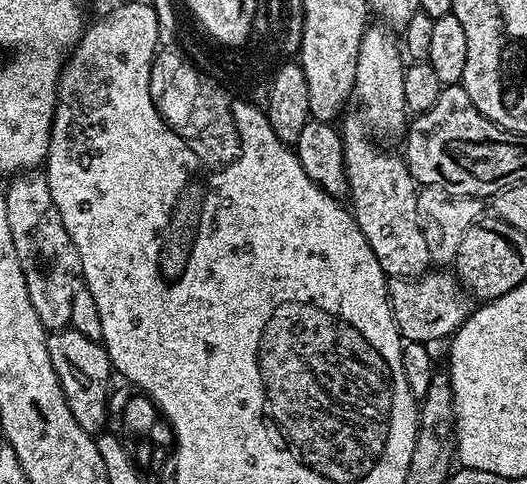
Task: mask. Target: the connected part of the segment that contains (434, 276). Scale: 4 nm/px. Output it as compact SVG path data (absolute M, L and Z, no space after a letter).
M431 269L417 279L387 278L386 288L392 317L403 340L408 343L434 345L437 339L449 340L468 314L464 288L450 269Z

